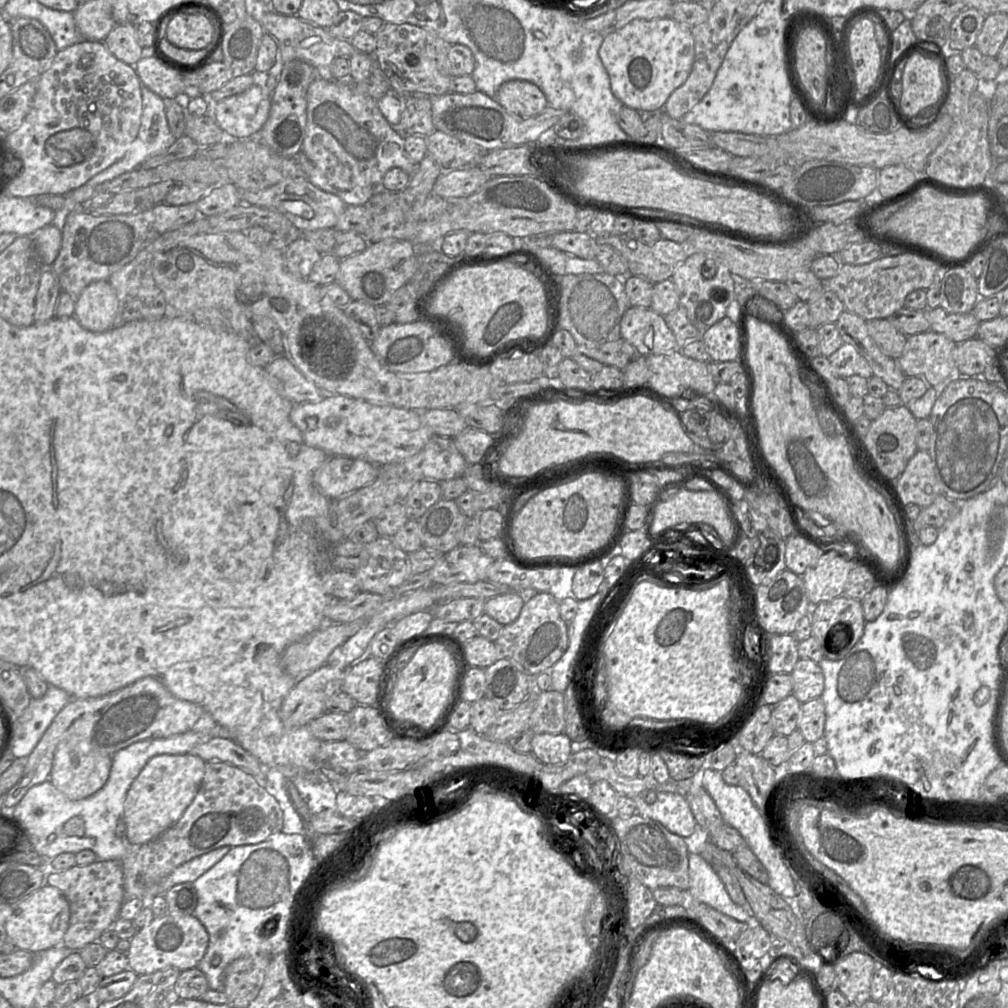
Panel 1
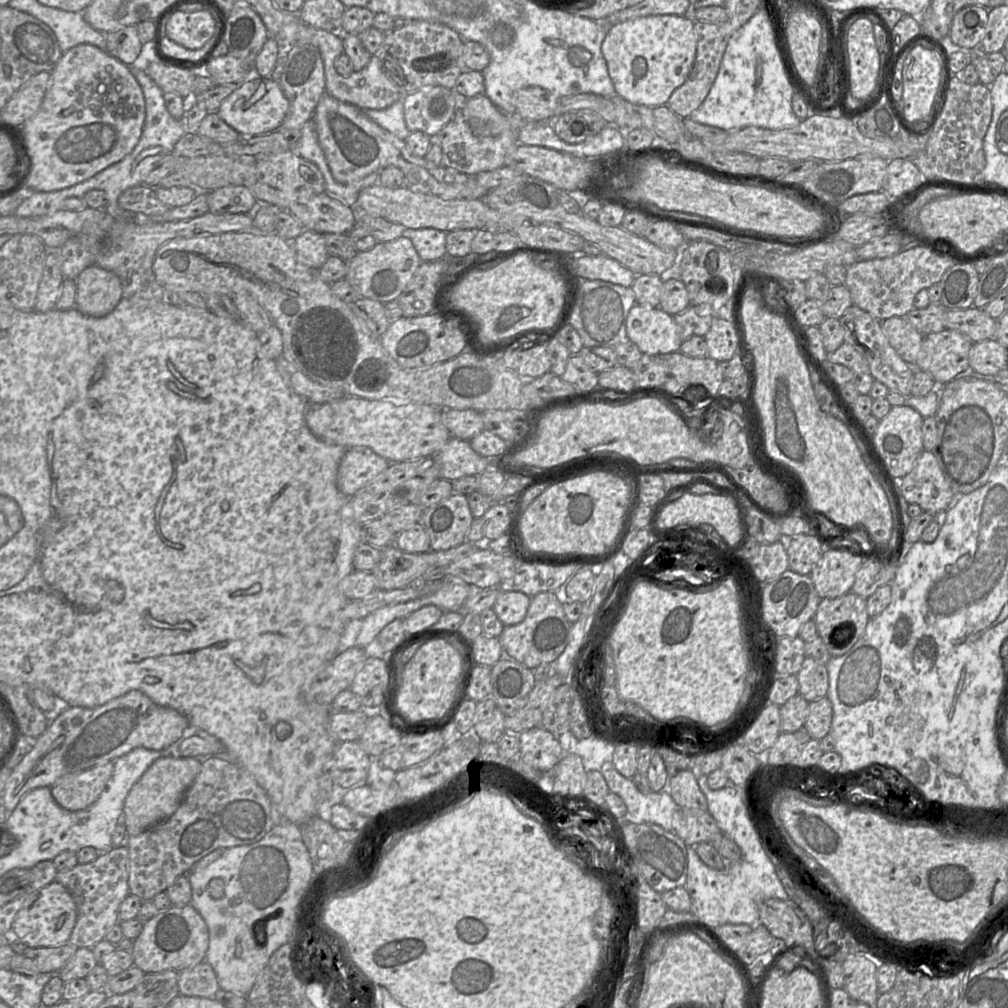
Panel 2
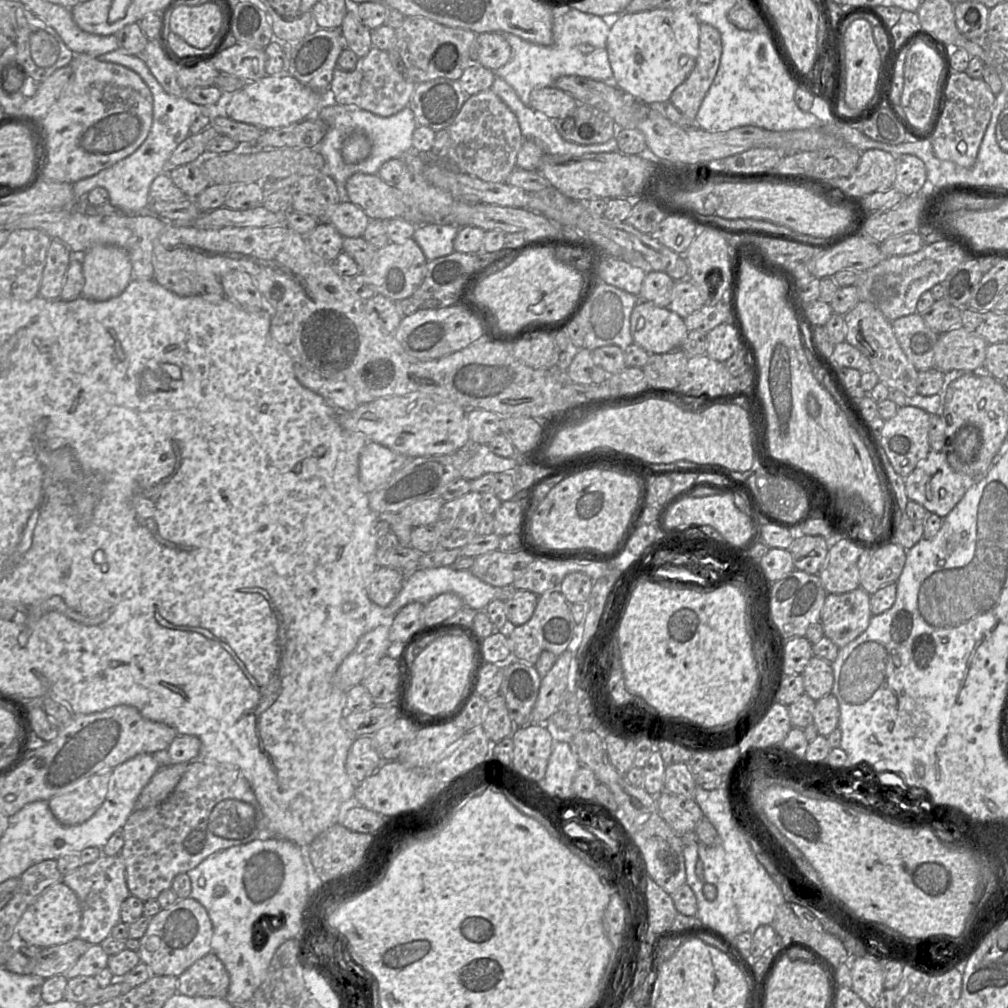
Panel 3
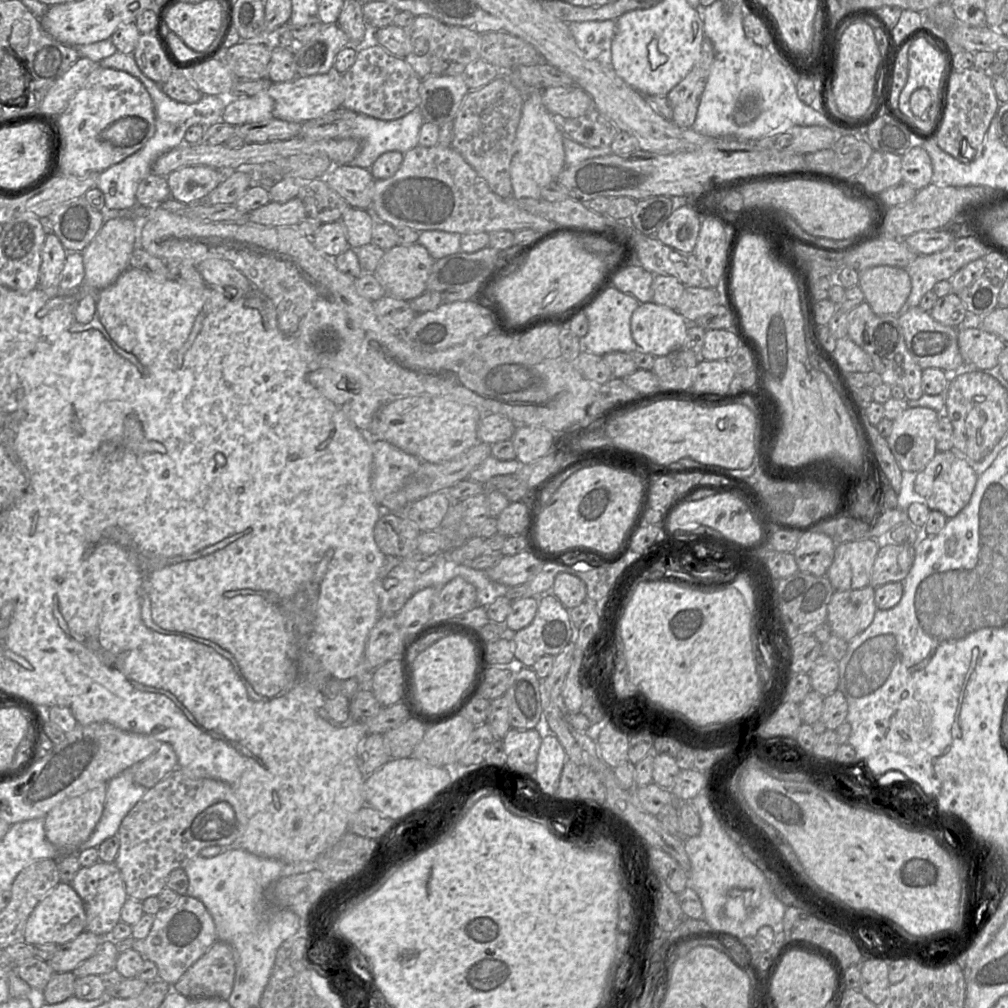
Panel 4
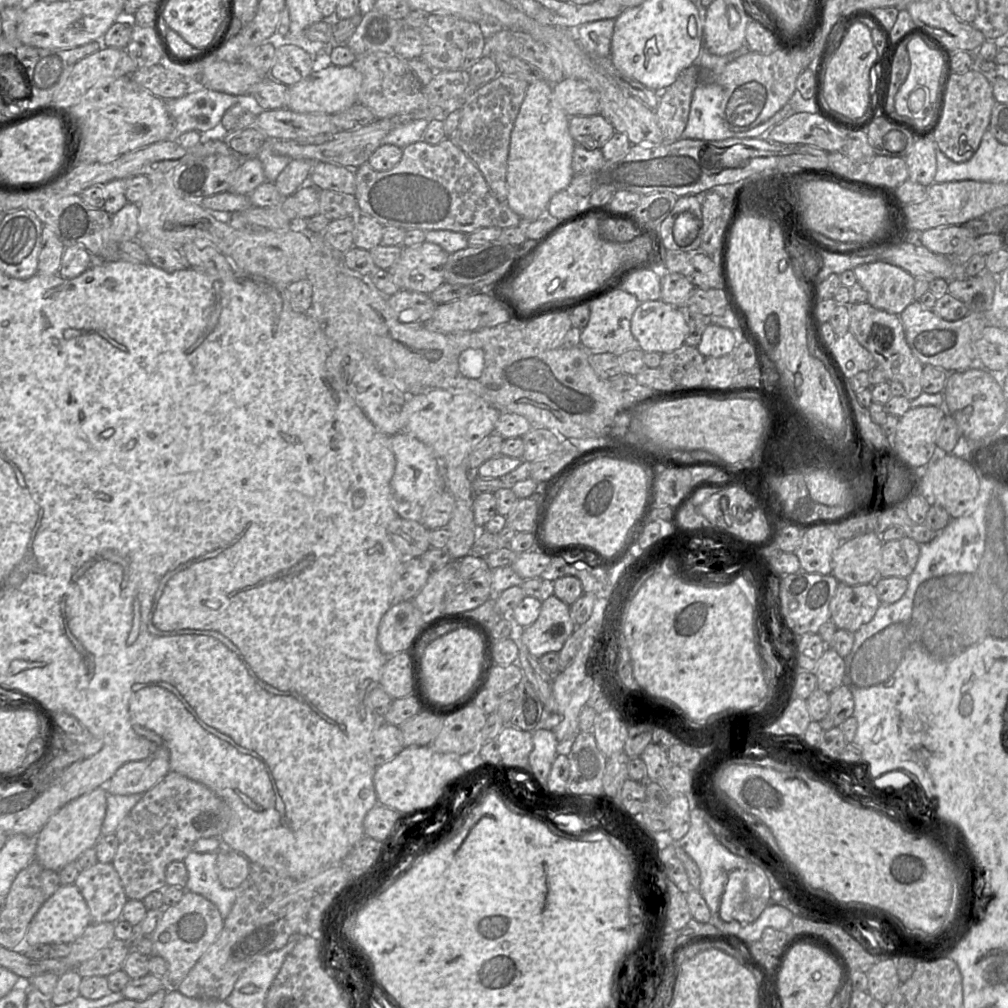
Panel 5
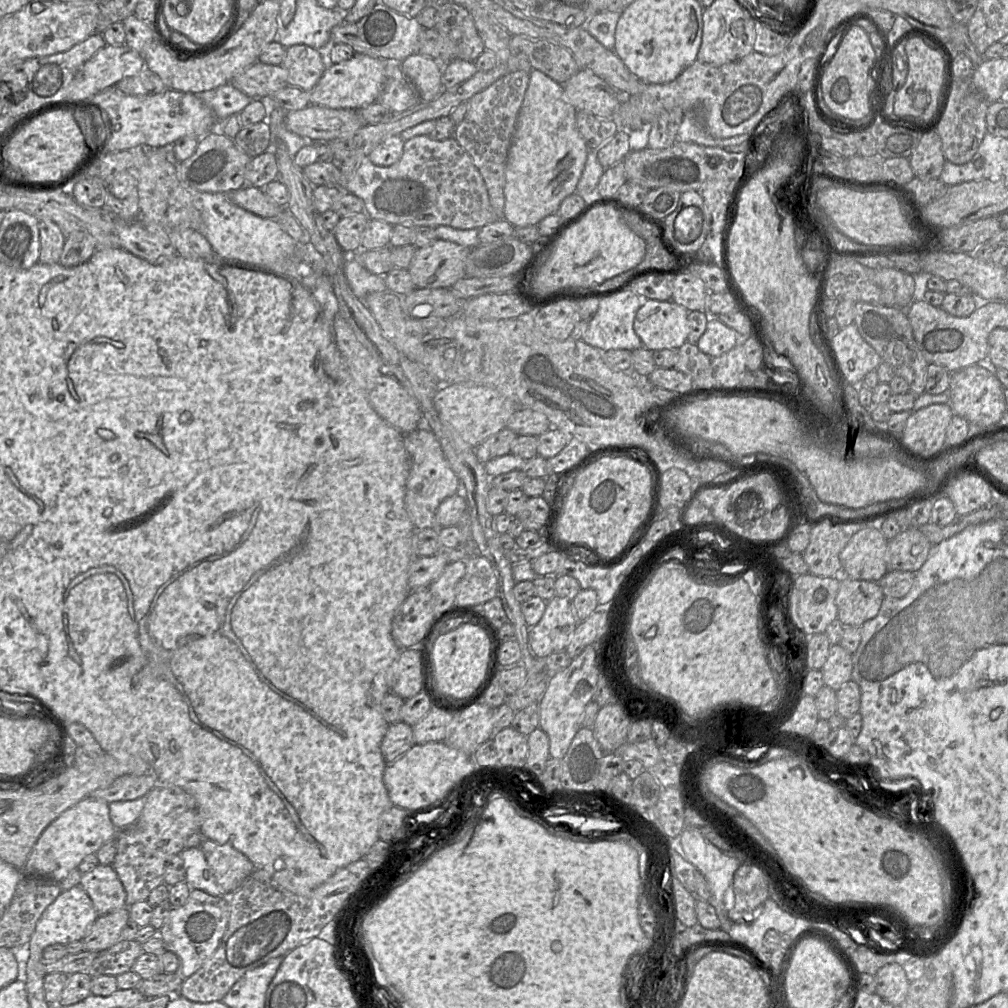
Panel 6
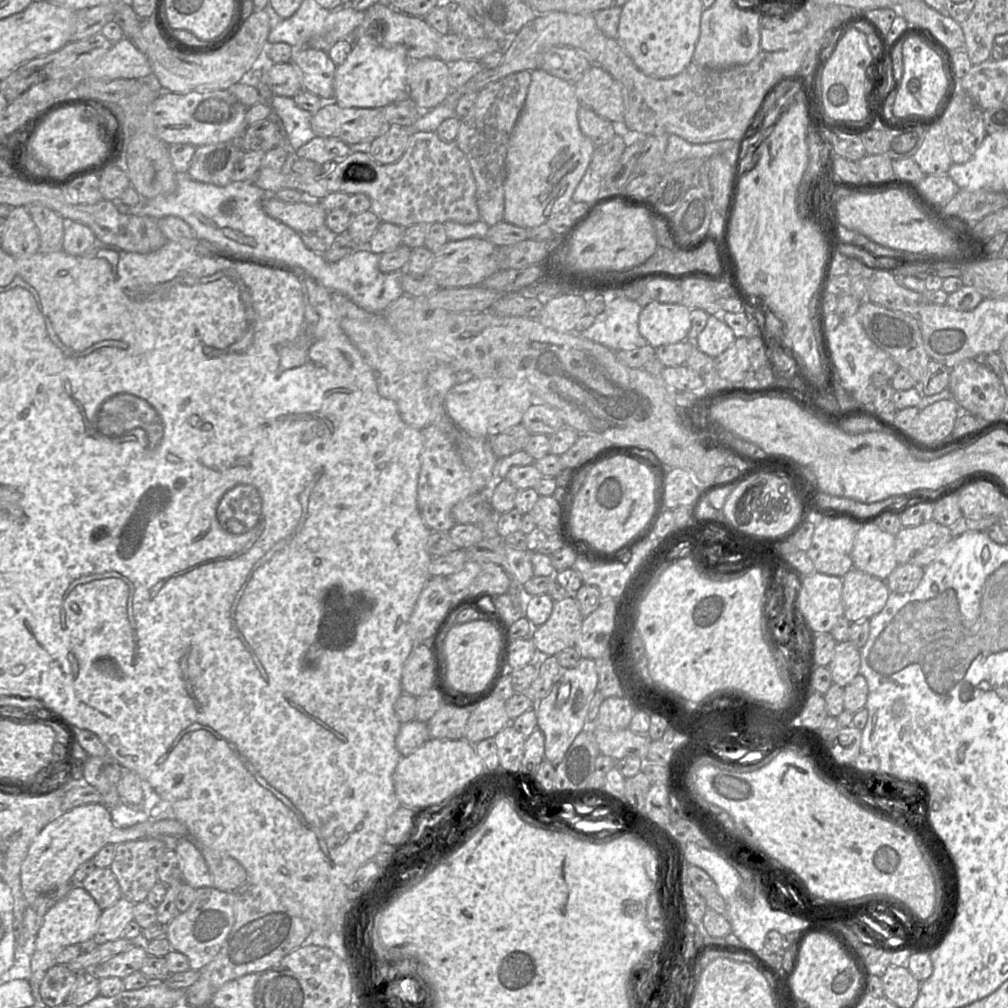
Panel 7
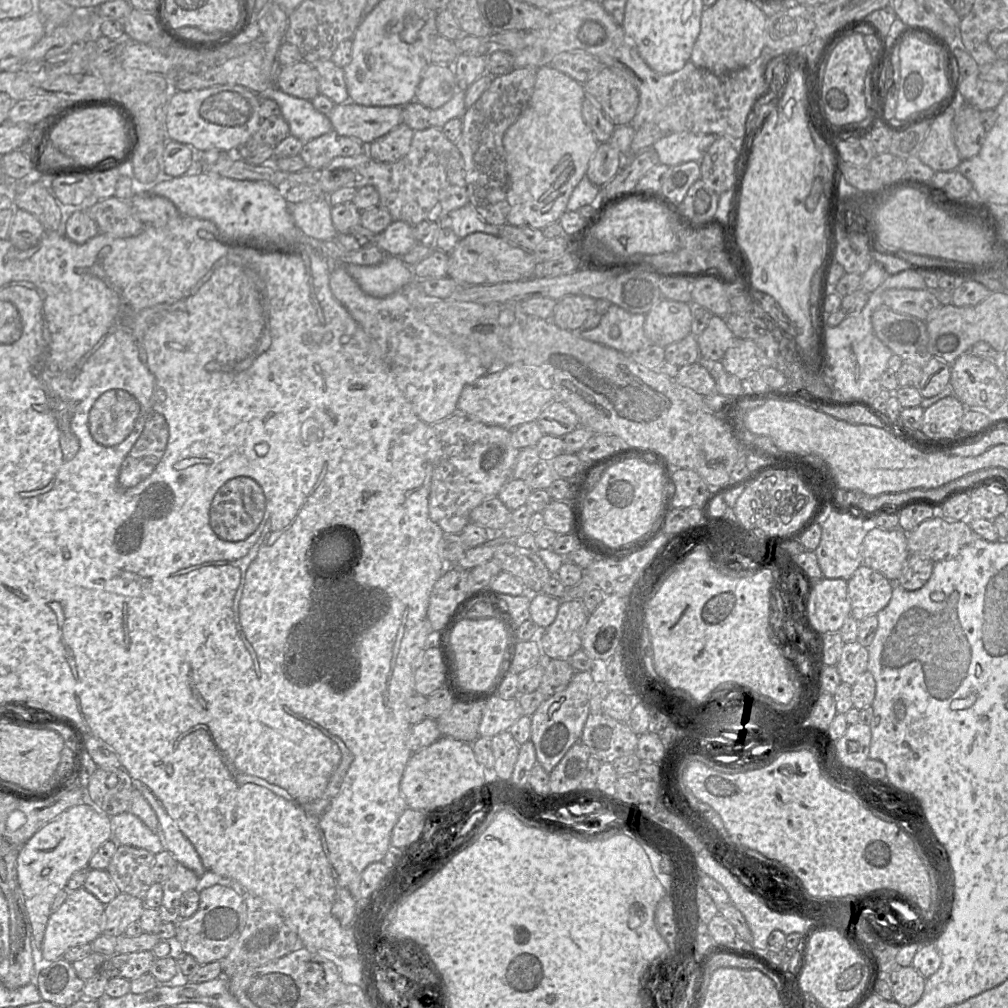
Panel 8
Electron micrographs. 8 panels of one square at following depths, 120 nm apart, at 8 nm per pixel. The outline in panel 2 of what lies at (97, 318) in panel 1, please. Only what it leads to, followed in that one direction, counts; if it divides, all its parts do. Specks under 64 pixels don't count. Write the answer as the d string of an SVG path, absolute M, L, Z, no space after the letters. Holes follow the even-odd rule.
M96 264L87 267L79 274L76 285L76 308L87 316L106 316L122 299L120 278Z

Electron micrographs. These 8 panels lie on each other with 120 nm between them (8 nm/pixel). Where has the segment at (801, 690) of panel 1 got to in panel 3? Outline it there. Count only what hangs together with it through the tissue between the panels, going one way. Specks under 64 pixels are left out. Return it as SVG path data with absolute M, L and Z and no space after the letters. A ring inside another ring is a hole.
M813 655L802 672L805 693L816 701L832 691L834 674L831 664Z

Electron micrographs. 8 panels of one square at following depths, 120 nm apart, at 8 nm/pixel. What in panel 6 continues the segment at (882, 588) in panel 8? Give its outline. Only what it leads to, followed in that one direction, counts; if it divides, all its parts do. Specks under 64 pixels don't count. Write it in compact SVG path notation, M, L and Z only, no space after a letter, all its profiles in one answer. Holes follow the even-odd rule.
M841 576L835 599L838 620L845 626L861 627L876 617L884 598L878 582Z

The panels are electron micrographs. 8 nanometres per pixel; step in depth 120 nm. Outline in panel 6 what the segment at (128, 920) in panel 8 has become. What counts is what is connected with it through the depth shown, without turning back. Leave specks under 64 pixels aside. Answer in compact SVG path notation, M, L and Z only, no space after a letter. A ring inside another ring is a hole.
M128 907L98 916L90 933L82 940L85 950L100 953L115 945L129 919Z

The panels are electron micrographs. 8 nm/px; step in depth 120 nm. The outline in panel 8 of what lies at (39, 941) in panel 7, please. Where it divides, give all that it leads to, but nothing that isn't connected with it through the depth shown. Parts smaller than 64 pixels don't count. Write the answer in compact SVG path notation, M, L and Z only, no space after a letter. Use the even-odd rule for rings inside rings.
M81 887L70 891L64 903L49 916L41 944L42 962L63 958L64 953L77 945L93 942L105 929L105 905Z

